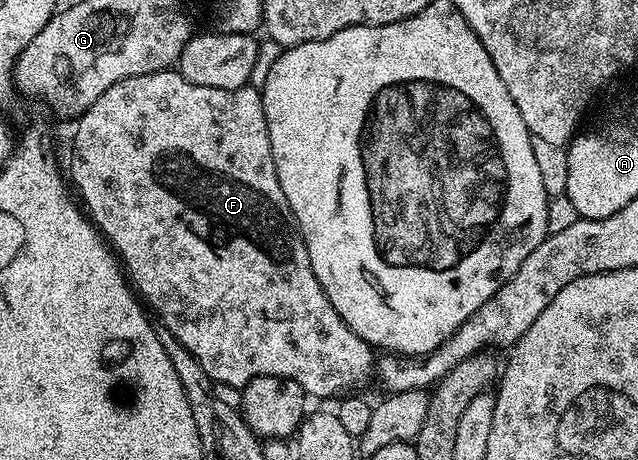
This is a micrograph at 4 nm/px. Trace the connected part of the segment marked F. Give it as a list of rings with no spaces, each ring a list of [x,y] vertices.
[[[165,70],[163,72],[155,72],[154,74],[142,74],[141,76],[131,76],[122,82],[118,82],[114,86],[110,86],[110,90],[106,90],[106,94],[102,94],[102,98],[98,98],[98,102],[94,102],[94,106],[90,106],[75,121],[76,133],[72,136],[72,180],[76,183],[75,191],[80,191],[79,199],[84,199],[83,207],[86,209],[87,215],[93,224],[96,225],[101,236],[108,241],[113,252],[122,261],[122,267],[135,291],[142,297],[143,303],[154,313],[155,319],[166,326],[166,330],[170,330],[170,334],[174,334],[174,338],[178,338],[178,342],[182,342],[182,346],[186,346],[186,350],[190,350],[190,354],[194,354],[194,358],[198,358],[198,362],[202,366],[202,370],[206,370],[206,374],[210,374],[210,378],[215,380],[217,385],[225,384],[231,388],[244,389],[250,381],[259,376],[277,376],[278,378],[290,378],[294,382],[298,382],[298,386],[302,386],[302,390],[309,397],[312,396],[336,396],[347,393],[355,384],[364,384],[374,372],[374,349],[372,345],[367,344],[362,338],[358,338],[358,334],[354,334],[354,330],[350,330],[350,326],[346,326],[346,322],[342,322],[342,318],[338,314],[338,310],[334,310],[334,306],[330,302],[330,298],[326,298],[326,294],[322,290],[322,286],[318,282],[318,278],[314,274],[314,266],[310,266],[310,254],[306,250],[306,242],[300,233],[300,227],[296,224],[294,214],[290,210],[290,202],[286,202],[286,194],[282,194],[282,186],[278,182],[278,174],[274,166],[274,154],[270,146],[270,130],[266,122],[266,114],[264,113],[264,98],[261,89],[251,86],[243,88],[235,88],[234,90],[214,90],[214,86],[194,86],[194,82],[190,82],[180,73],[179,70]]]

